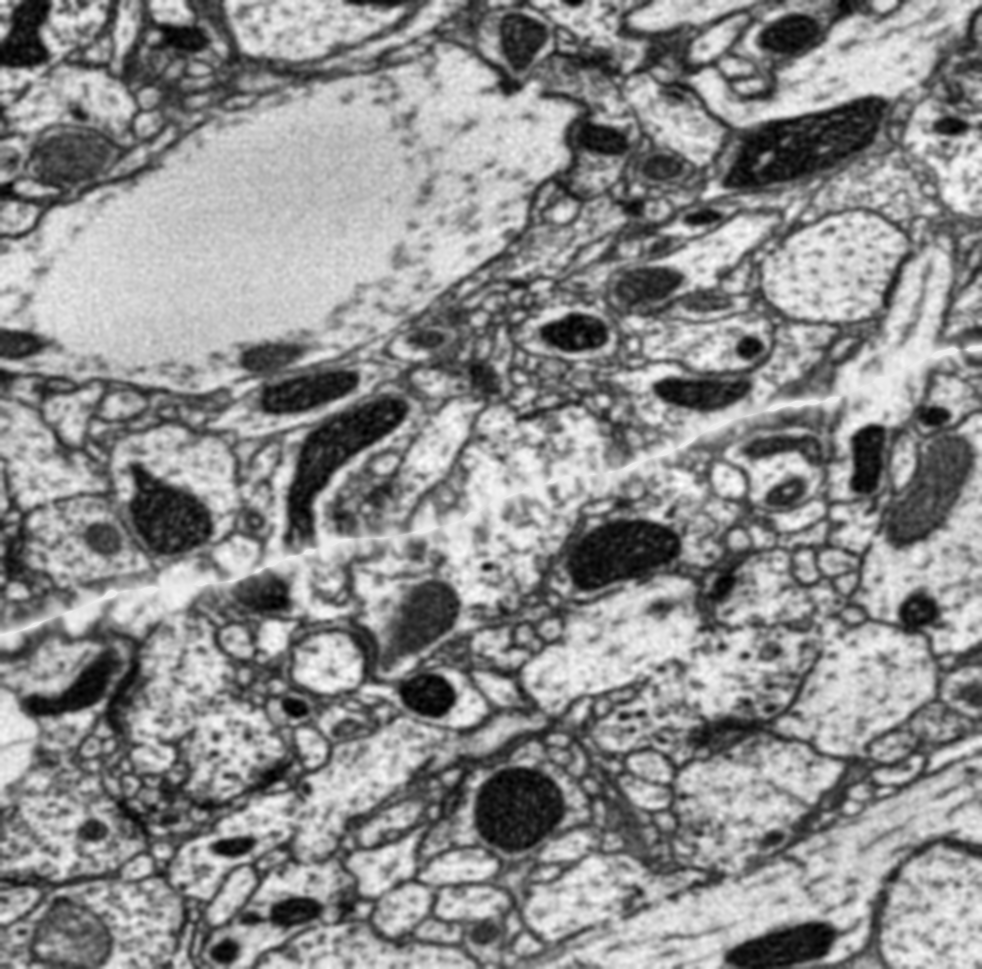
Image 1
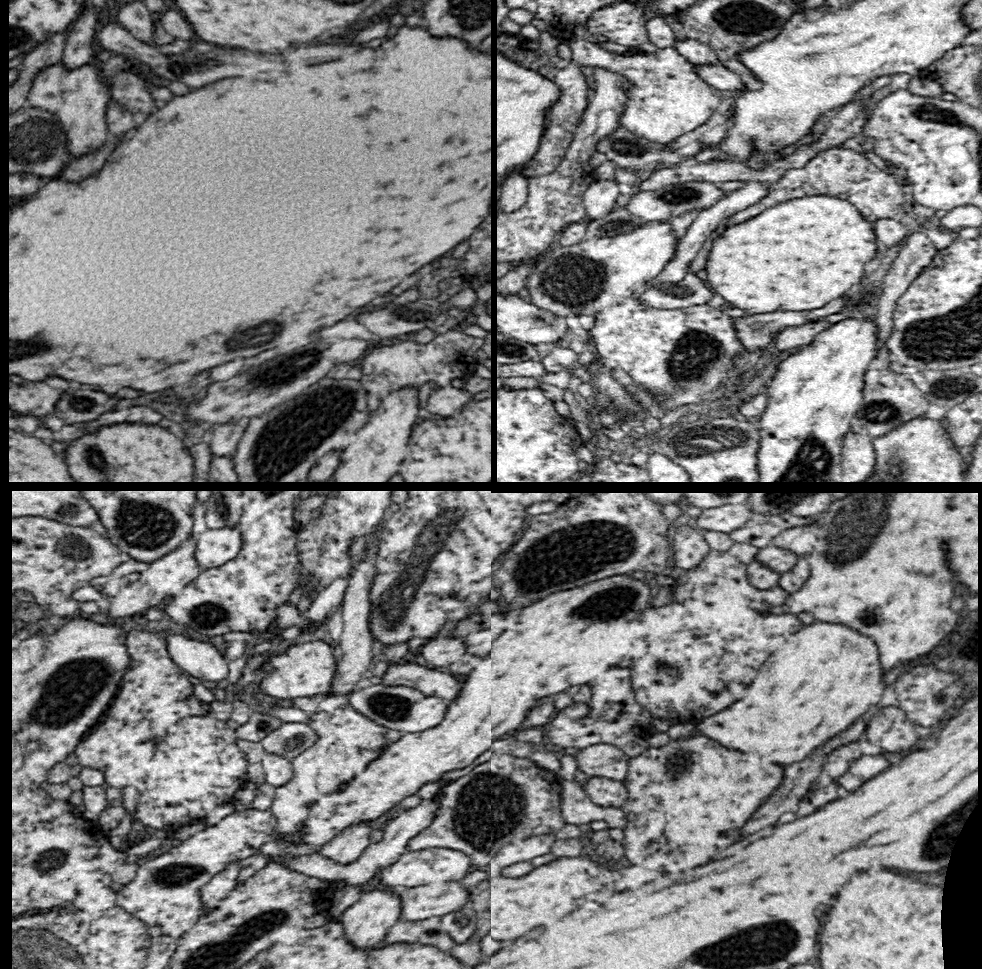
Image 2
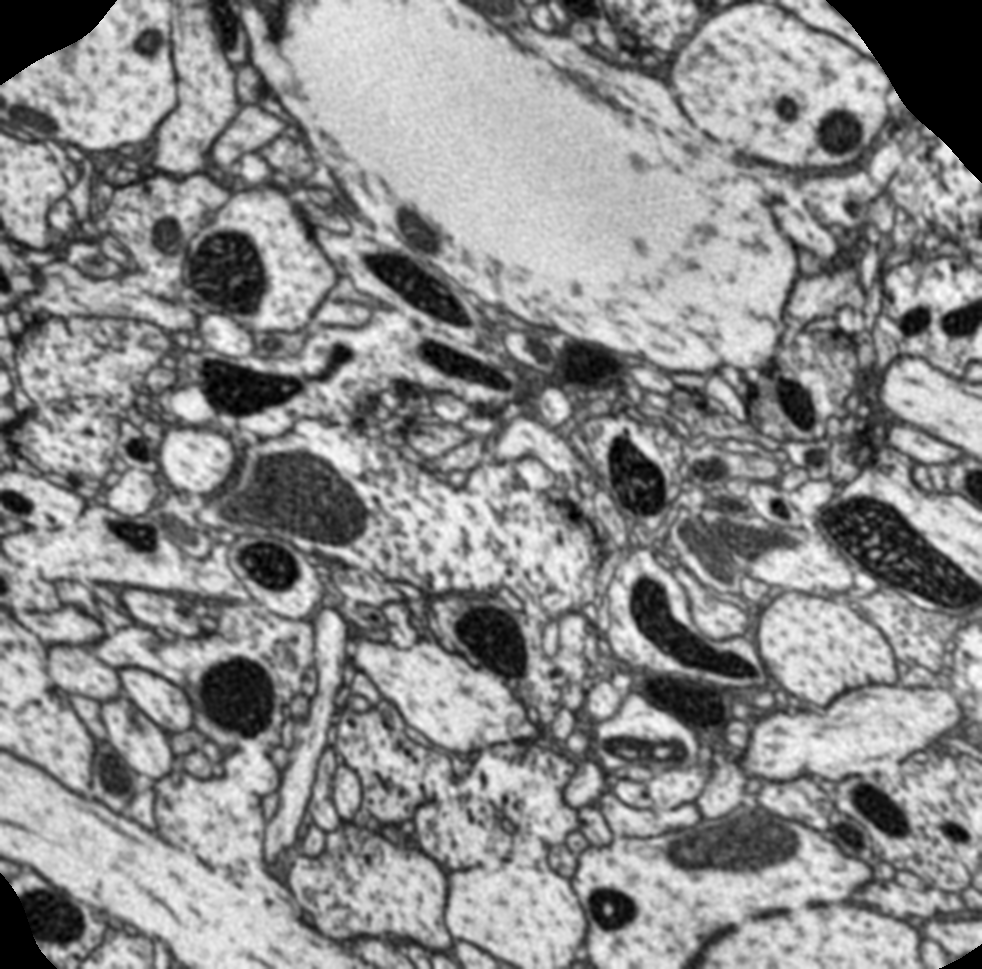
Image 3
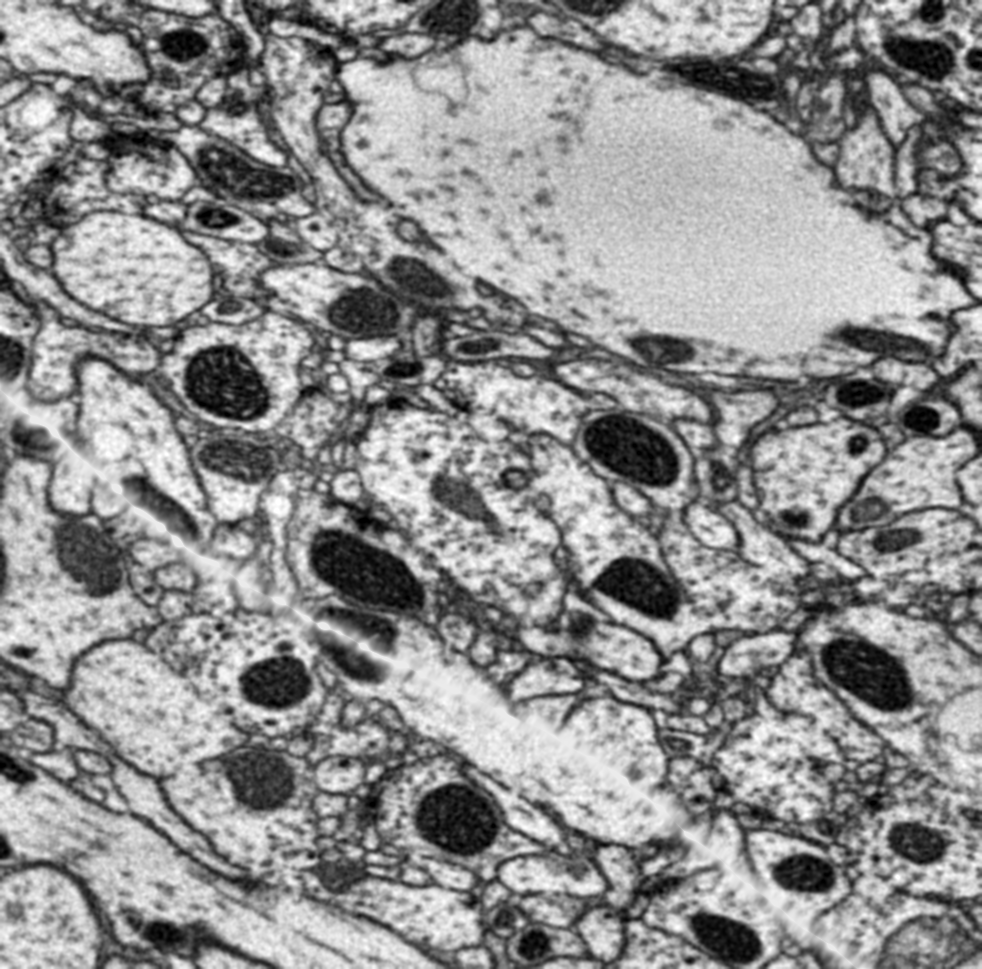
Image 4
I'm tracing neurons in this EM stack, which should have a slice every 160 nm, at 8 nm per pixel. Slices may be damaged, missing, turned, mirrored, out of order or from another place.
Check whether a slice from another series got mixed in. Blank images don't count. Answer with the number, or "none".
none

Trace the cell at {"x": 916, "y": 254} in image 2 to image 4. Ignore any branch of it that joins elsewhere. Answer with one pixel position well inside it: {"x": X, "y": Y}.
{"x": 55, "y": 350}

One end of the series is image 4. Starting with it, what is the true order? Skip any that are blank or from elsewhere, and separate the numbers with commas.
4, 2, 1, 3

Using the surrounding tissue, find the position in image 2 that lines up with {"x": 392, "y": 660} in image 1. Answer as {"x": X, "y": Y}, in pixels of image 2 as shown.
{"x": 347, "y": 673}

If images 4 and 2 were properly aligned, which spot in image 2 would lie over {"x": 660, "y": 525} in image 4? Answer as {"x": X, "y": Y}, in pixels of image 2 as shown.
{"x": 281, "y": 529}

